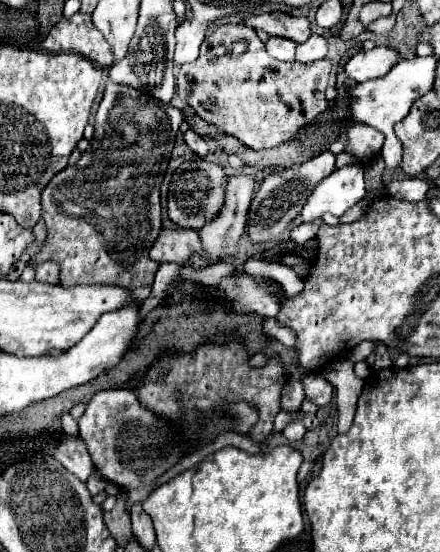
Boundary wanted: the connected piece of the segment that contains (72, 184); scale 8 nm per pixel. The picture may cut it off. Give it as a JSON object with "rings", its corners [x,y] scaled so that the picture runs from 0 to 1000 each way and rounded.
{"rings":[[[243,143],[239,150],[239,165],[234,165],[234,179],[225,187],[225,197],[216,205],[216,245],[202,255],[198,274],[184,281],[184,288],[166,299],[143,306],[139,313],[130,313],[107,339],[98,342],[93,353],[93,375],[98,375],[98,397],[107,408],[107,429],[102,440],[93,447],[89,458],[75,458],[66,469],[66,480],[89,480],[98,473],[125,473],[139,484],[139,516],[143,520],[166,520],[166,516],[189,516],[189,513],[225,513],[225,516],[266,516],[280,524],[302,524],[302,520],[325,520],[325,516],[343,516],[348,502],[361,487],[361,476],[339,469],[339,451],[348,447],[352,433],[366,422],[366,361],[361,361],[361,346],[366,346],[366,332],[370,332],[370,317],[380,310],[384,288],[389,288],[389,270],[407,237],[407,226],[416,223],[416,205],[393,194],[393,190],[375,190],[366,183],[352,183],[352,176],[334,176],[334,172],[316,172],[316,165],[298,161],[298,158],[275,158],[270,150],[257,150],[252,143]]]}

